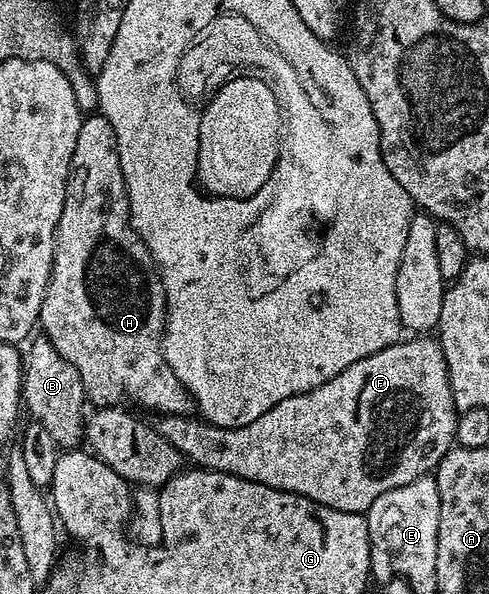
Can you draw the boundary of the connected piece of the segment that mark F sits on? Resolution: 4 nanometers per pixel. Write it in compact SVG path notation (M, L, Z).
M433 336L410 338L413 338L410 342L402 340L363 360L355 360L355 364L343 368L339 376L319 388L279 400L275 408L267 408L251 424L212 426L197 416L162 414L155 422L157 431L194 467L234 474L243 480L307 496L339 512L364 514L383 492L391 492L391 488L411 484L411 480L436 471L446 452L455 446L459 411L451 396L441 343Z

